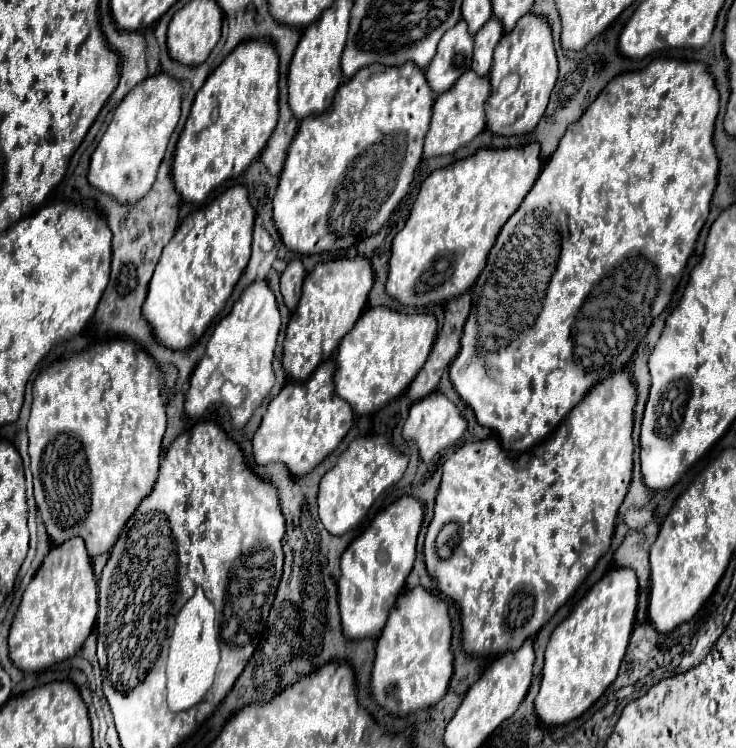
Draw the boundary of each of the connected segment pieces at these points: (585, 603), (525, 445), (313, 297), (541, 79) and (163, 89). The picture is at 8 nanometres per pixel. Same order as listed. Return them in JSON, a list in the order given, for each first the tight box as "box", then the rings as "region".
[{"box":[535,568,637,724],"region":[[[613,568],[553,630],[545,650],[541,690],[535,700],[537,716],[545,724],[565,724],[581,716],[617,678],[635,624],[637,594],[637,574],[631,568]]]},{"box":[451,60,719,452],"region":[[[653,60],[639,72],[625,72],[615,76],[587,108],[587,112],[573,122],[553,152],[531,192],[525,196],[517,212],[501,228],[495,246],[489,252],[487,266],[471,288],[473,306],[465,332],[461,338],[461,350],[451,364],[451,382],[457,394],[473,408],[481,426],[499,432],[501,446],[509,452],[523,452],[545,440],[557,430],[561,420],[583,400],[583,396],[601,380],[611,376],[629,364],[639,342],[645,338],[651,322],[667,308],[671,294],[681,280],[683,268],[693,254],[697,236],[709,216],[711,196],[717,186],[719,158],[713,148],[713,126],[719,112],[719,92],[715,78],[703,62],[681,62],[681,60]]]},{"box":[283,256,373,380],"region":[[[363,256],[321,262],[307,274],[299,306],[291,314],[283,342],[283,368],[293,380],[307,380],[321,362],[333,356],[339,340],[353,328],[367,306],[373,278],[373,264]]]},{"box":[487,12,557,136],"region":[[[533,12],[525,14],[517,22],[515,30],[507,32],[501,38],[499,46],[495,48],[493,68],[489,74],[493,90],[497,90],[501,80],[513,72],[519,76],[517,90],[509,98],[505,98],[497,108],[487,106],[487,128],[501,136],[531,132],[537,126],[537,122],[541,120],[541,116],[545,114],[551,90],[555,88],[557,56],[555,56],[555,48],[553,48],[553,40],[551,40],[551,26],[545,16],[537,16]]]},{"box":[87,72,181,204],"region":[[[157,72],[139,82],[135,88],[131,88],[123,102],[115,108],[113,120],[91,156],[87,176],[89,184],[105,194],[111,194],[121,204],[133,204],[141,200],[155,182],[157,168],[163,160],[169,138],[179,122],[181,100],[181,80],[169,76],[167,72]]]}]

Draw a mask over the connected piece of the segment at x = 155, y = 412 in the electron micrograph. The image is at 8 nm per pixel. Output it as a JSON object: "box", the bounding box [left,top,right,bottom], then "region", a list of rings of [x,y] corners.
{"box":[27,340,165,556],"region":[[[131,340],[93,344],[51,364],[33,382],[33,406],[27,424],[29,456],[37,510],[55,544],[81,536],[91,556],[109,552],[139,502],[151,492],[165,434],[165,402],[161,398],[165,376],[155,360]]]}

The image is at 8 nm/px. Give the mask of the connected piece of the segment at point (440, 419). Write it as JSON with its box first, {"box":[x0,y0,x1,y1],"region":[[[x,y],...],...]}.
{"box":[403,392,467,464],"region":[[[433,392],[427,398],[421,398],[419,402],[415,402],[409,410],[409,418],[403,426],[403,438],[405,440],[415,440],[421,460],[427,464],[431,462],[439,450],[445,450],[449,446],[453,446],[465,432],[467,428],[467,420],[461,416],[461,412],[457,410],[457,406],[441,392]]]}

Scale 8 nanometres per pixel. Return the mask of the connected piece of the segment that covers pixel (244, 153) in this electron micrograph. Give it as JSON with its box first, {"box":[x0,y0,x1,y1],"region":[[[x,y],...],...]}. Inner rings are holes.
{"box":[173,38,279,202],"region":[[[261,38],[241,42],[209,74],[193,100],[173,158],[173,182],[183,202],[203,202],[217,184],[239,176],[259,158],[277,122],[277,82],[279,54],[271,42]],[[213,108],[219,110],[215,124],[211,122]]]}

